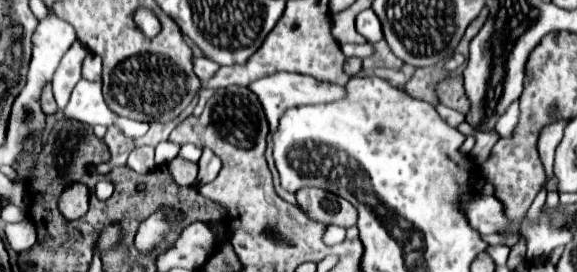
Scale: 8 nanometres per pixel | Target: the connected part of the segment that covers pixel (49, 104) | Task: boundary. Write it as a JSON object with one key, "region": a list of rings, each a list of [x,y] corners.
{"region":[[[46,83],[44,89],[42,89],[42,95],[40,95],[40,105],[42,105],[42,111],[44,113],[56,113],[56,101],[52,97],[52,85]]]}

